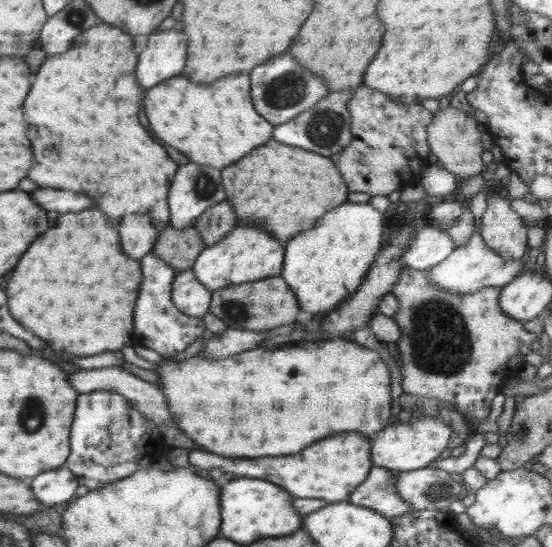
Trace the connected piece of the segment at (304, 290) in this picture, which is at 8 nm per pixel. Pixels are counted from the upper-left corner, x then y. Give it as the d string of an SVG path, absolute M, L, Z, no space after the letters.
M346 201L327 212L314 229L300 233L285 244L286 259L281 276L294 291L302 311L325 315L356 293L382 249L388 221L369 202Z

